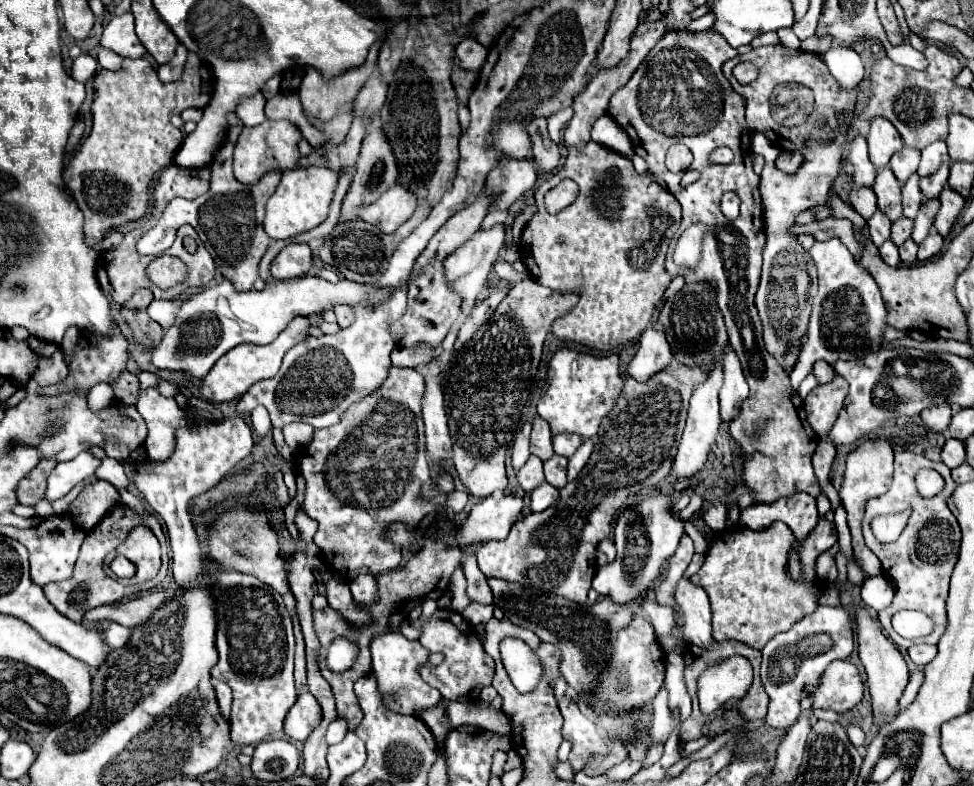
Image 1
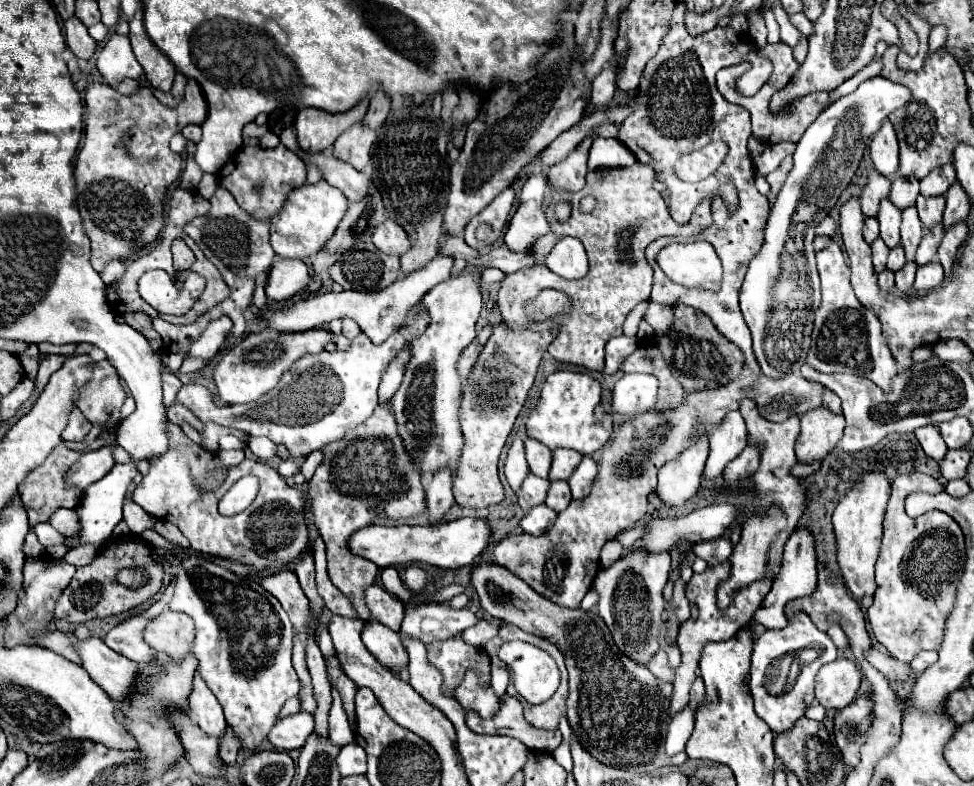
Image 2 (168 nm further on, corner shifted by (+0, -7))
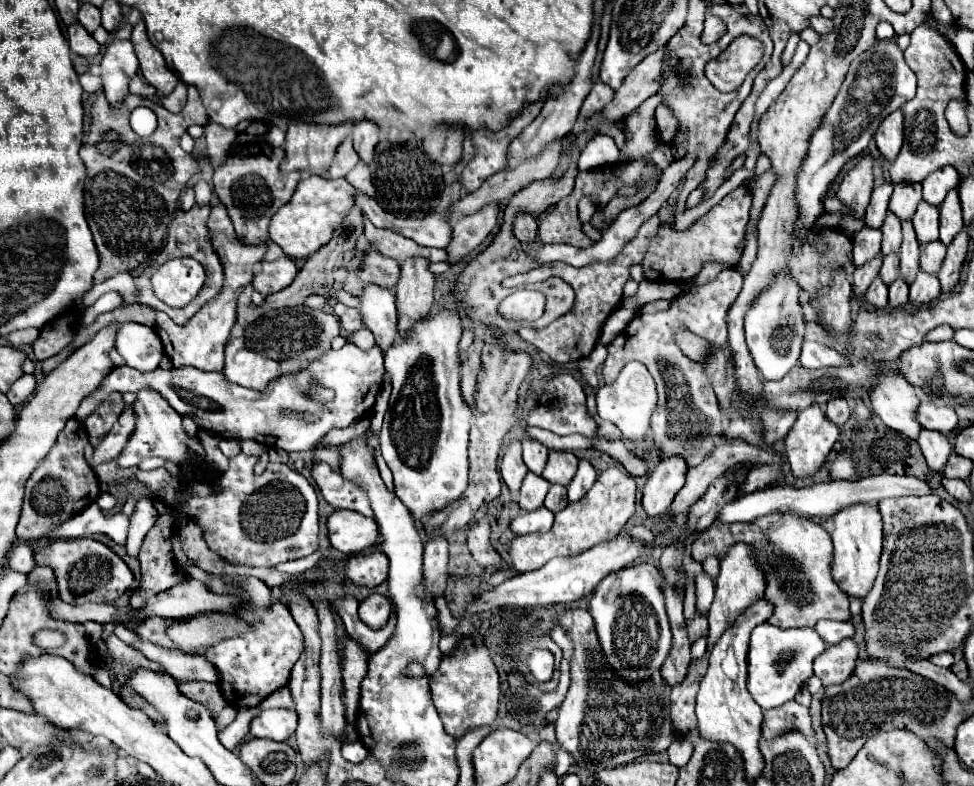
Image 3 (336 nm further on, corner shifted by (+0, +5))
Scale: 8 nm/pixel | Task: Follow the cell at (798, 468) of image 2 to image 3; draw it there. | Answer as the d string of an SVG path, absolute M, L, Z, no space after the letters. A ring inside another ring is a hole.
M720 436L720 438L718 438L718 444L716 444L714 450L706 456L706 460L704 460L702 464L698 464L698 466L694 466L694 468L688 470L688 474L686 474L686 486L684 486L682 492L676 494L676 498L674 498L674 502L672 502L672 508L670 508L670 514L688 510L690 504L694 504L694 502L706 492L706 486L710 486L710 482L714 482L720 474L724 474L728 468L732 468L732 466L736 466L736 464L740 464L740 462L751 462L752 464L778 464L778 462L780 462L780 464L782 464L782 462L786 462L786 460L782 455L758 448L758 446L752 446L752 444L748 444L746 440L740 440L740 438L730 440L730 438Z

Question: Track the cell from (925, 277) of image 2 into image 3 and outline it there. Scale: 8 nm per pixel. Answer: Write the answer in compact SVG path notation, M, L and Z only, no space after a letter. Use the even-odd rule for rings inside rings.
M918 270L914 282L910 284L910 302L916 306L924 306L928 302L932 302L938 294L940 294L940 282L936 274Z

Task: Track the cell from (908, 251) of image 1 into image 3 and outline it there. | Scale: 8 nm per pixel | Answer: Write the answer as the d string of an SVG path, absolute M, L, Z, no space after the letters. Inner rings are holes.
M896 278L892 284L890 284L890 300L888 300L888 306L902 306L908 302L908 284L904 278Z

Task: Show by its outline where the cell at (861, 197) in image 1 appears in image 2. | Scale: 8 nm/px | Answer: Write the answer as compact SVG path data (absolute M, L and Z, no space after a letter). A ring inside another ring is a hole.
M866 218L866 222L864 222L864 238L866 238L868 244L872 244L878 238L878 220Z

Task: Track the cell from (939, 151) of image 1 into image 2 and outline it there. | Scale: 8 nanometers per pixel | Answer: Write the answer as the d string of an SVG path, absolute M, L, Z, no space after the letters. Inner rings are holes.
M948 164L948 166L940 166L940 168L932 170L920 182L920 190L922 190L922 196L926 196L926 198L944 196L954 182L956 182L956 170L952 164Z

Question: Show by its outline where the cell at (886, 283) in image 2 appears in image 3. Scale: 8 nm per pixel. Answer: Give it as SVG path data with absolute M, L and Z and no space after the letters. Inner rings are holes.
M876 276L874 282L870 284L870 288L866 292L866 300L872 306L878 306L878 308L886 308L888 306L888 286L884 284L884 280L880 276Z

